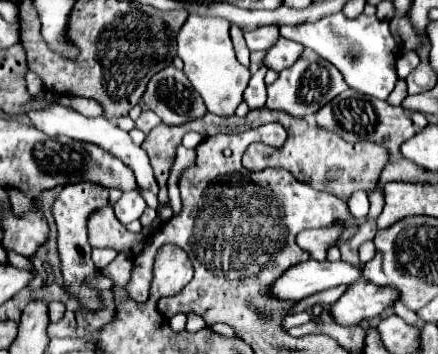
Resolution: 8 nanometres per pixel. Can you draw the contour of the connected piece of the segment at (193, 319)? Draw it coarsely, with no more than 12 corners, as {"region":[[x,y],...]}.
{"region":[[195,313],[187,314],[185,329],[191,333],[199,332],[207,322]]}

